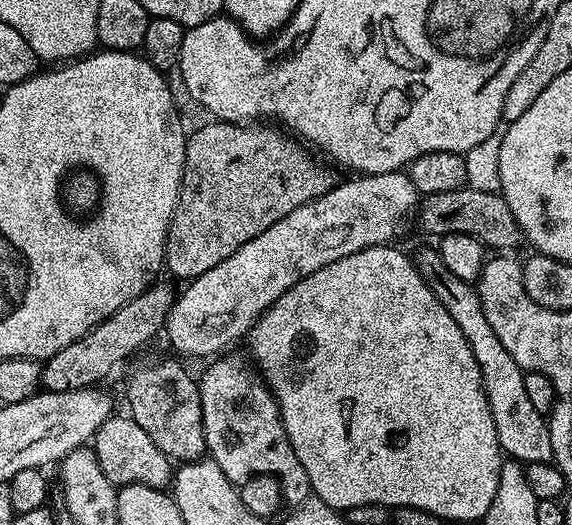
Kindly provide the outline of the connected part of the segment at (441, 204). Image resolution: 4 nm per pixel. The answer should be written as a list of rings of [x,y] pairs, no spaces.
[[[469,187],[458,191],[442,191],[438,195],[424,197],[418,205],[418,217],[419,213],[421,231],[433,233],[436,239],[445,237],[447,233],[461,233],[478,239],[492,251],[512,251],[522,241],[514,211],[510,211],[499,192],[478,191]]]

